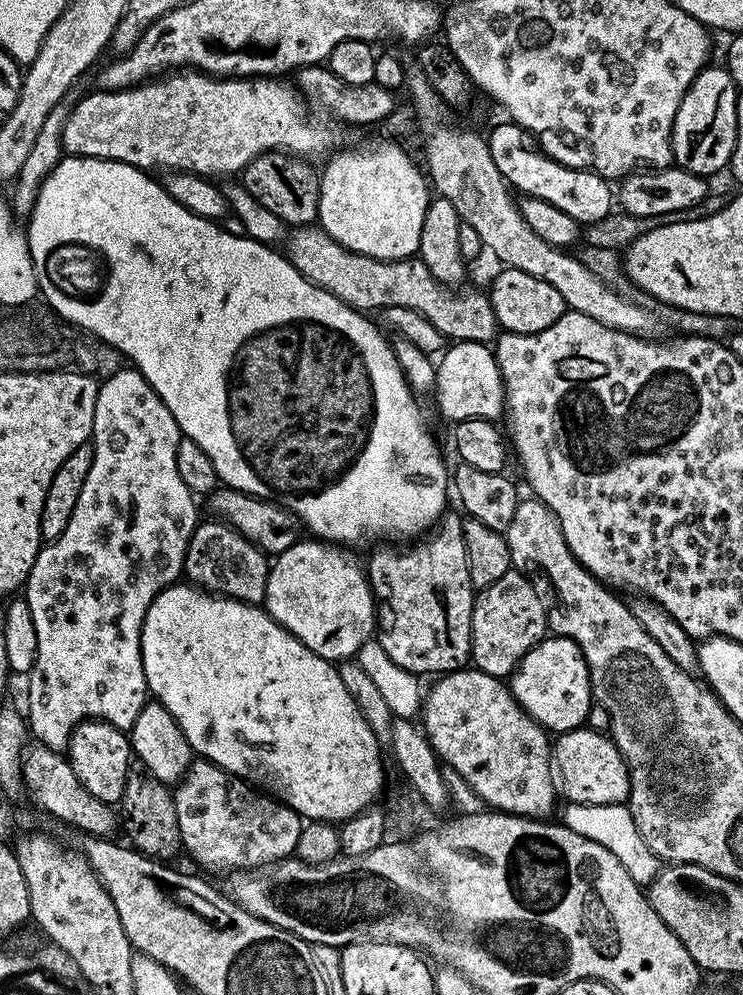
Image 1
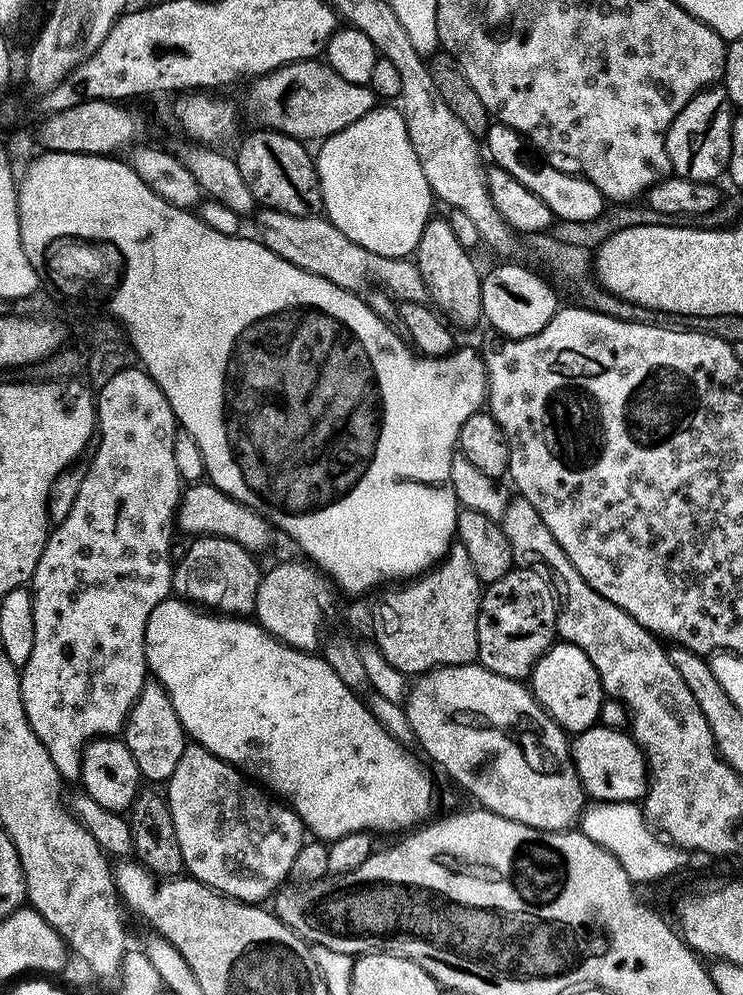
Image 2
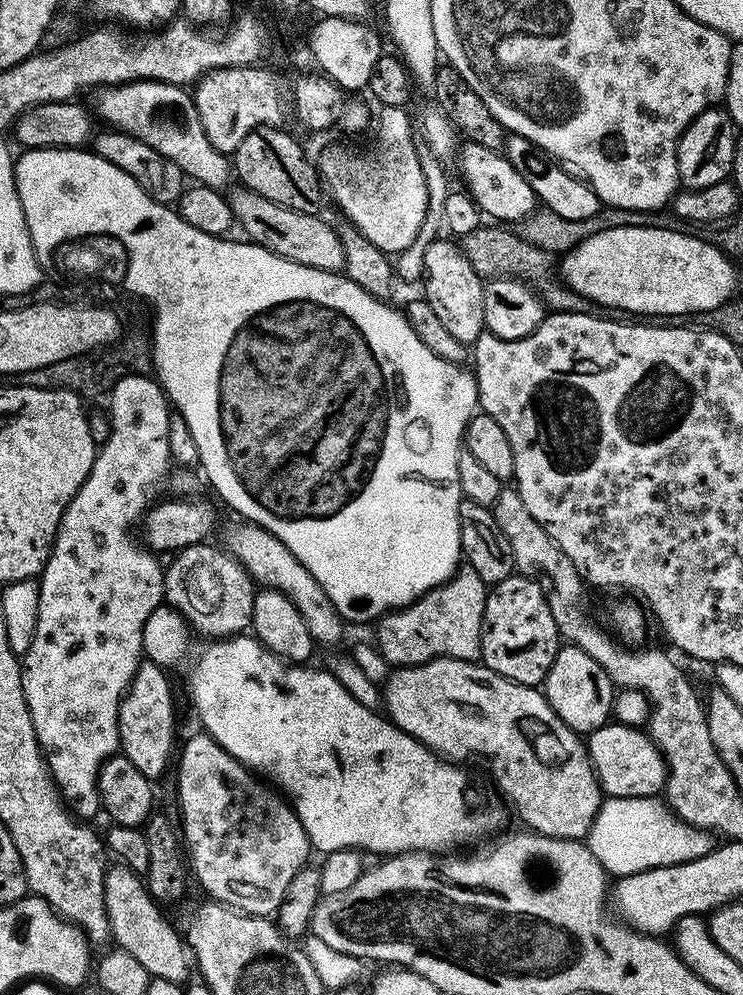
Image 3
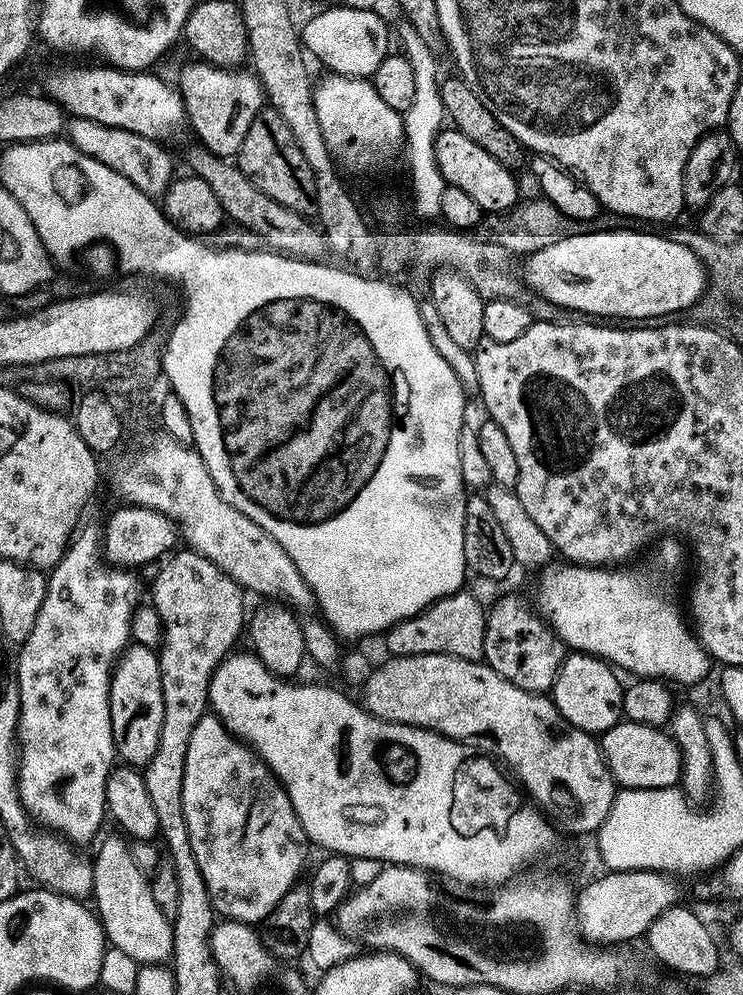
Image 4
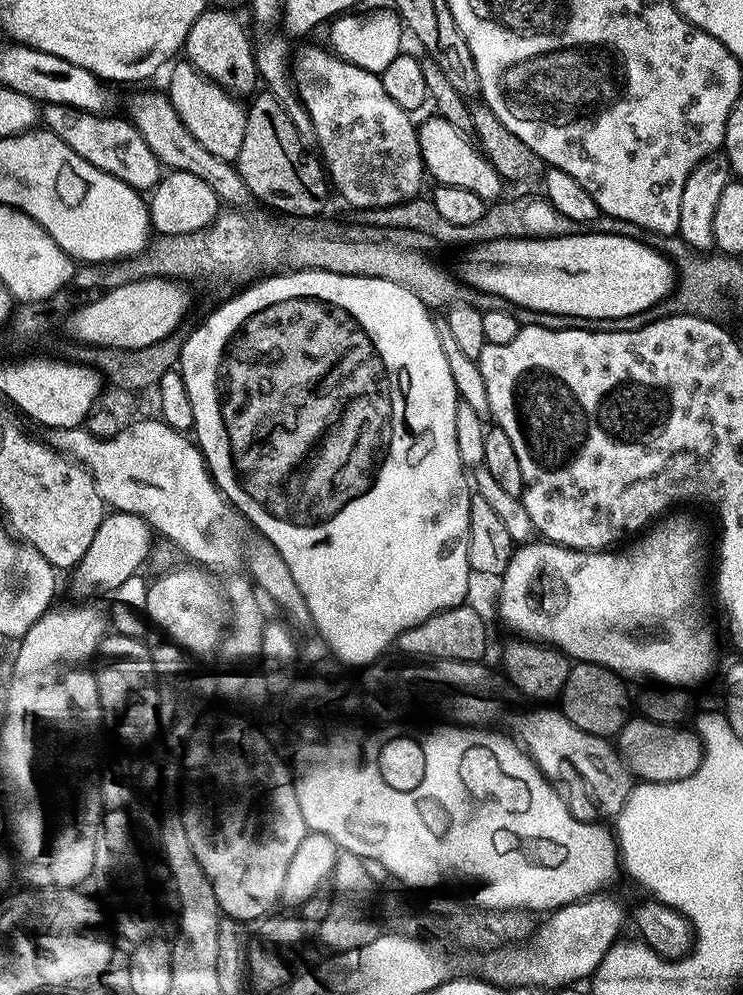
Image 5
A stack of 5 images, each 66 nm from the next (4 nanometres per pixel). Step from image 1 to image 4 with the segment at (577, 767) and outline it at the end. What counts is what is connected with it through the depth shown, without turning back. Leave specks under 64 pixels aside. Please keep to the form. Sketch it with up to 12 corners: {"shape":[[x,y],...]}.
{"shape":[[624,720],[600,753],[621,789],[674,788],[684,769],[664,728]]}

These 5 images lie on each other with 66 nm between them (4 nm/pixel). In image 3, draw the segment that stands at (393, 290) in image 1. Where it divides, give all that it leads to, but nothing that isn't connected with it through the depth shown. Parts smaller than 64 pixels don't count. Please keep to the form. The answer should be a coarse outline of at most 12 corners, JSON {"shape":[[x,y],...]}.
{"shape":[[252,188],[226,197],[251,243],[302,266],[343,269],[338,231]]}

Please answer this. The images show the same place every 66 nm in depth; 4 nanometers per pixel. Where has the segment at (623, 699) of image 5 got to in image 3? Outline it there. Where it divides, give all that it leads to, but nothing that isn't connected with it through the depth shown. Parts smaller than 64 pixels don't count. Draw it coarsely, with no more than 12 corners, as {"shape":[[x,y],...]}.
{"shape":[[564,646],[542,691],[577,734],[609,723],[614,685]]}

